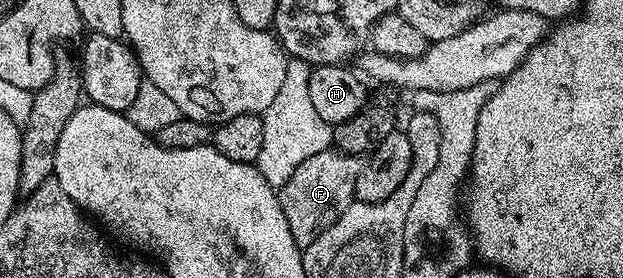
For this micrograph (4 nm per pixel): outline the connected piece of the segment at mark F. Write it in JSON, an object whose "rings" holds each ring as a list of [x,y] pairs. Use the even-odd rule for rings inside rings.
{"rings":[[[328,149],[301,161],[301,165],[293,169],[293,177],[278,188],[277,194],[285,221],[289,221],[289,233],[293,233],[295,240],[304,244],[317,241],[317,237],[321,237],[321,233],[325,233],[325,229],[329,229],[329,225],[349,209],[349,205],[355,202],[357,177],[362,164],[358,156]]]}

